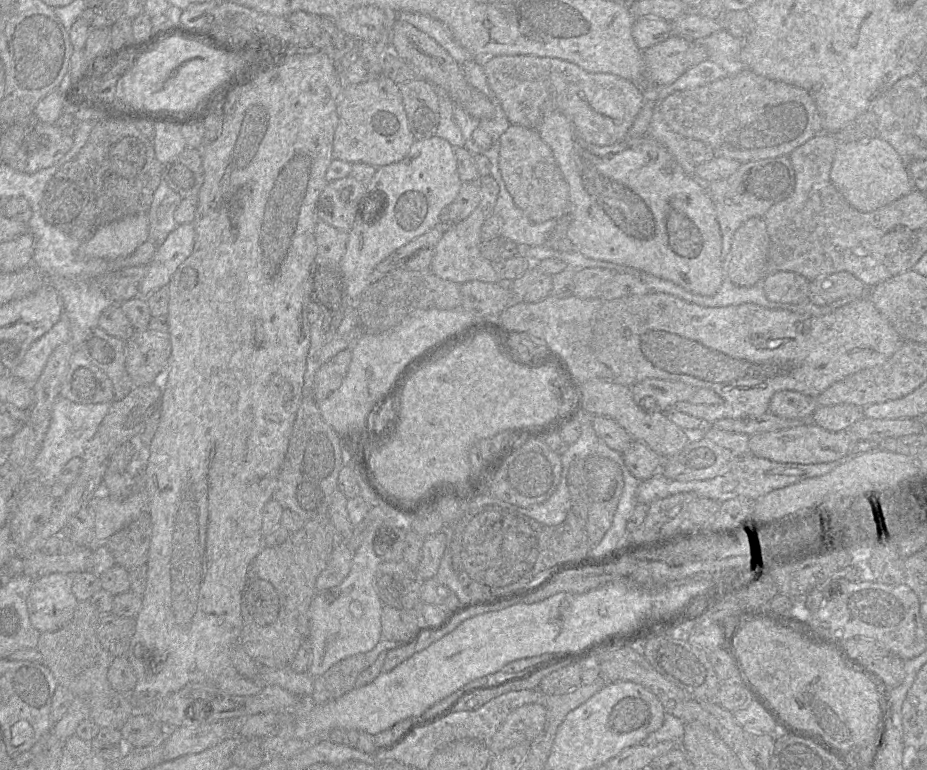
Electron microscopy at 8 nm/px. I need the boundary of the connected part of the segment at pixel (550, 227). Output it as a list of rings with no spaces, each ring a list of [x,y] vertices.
[[[497,141],[497,142],[495,142],[495,143],[492,143],[492,145],[491,145],[489,148],[483,148],[483,147],[481,147],[481,146],[478,145],[478,144],[477,144],[477,146],[480,147],[481,149],[483,149],[483,151],[481,151],[481,152],[474,152],[474,154],[483,154],[483,155],[485,155],[485,156],[489,159],[489,161],[490,161],[490,163],[491,163],[491,172],[490,172],[490,175],[496,180],[496,182],[497,182],[498,185],[499,185],[499,193],[498,193],[498,197],[497,197],[497,201],[496,201],[495,207],[494,207],[494,214],[495,214],[495,215],[498,215],[498,216],[502,219],[501,236],[502,236],[504,239],[509,239],[509,240],[514,241],[515,243],[517,243],[517,244],[520,245],[521,247],[531,247],[531,246],[542,246],[542,245],[546,245],[550,234],[552,233],[552,231],[554,230],[554,228],[555,228],[555,226],[556,226],[557,219],[551,219],[551,220],[548,220],[548,221],[543,222],[543,223],[533,223],[533,222],[531,222],[529,219],[523,219],[523,212],[514,204],[513,199],[512,199],[511,195],[509,194],[509,192],[507,191],[507,189],[506,189],[506,187],[505,187],[505,184],[504,184],[504,181],[503,181],[502,177],[501,177],[500,169],[499,169],[499,166],[498,166],[498,159],[499,159],[499,141]]]

